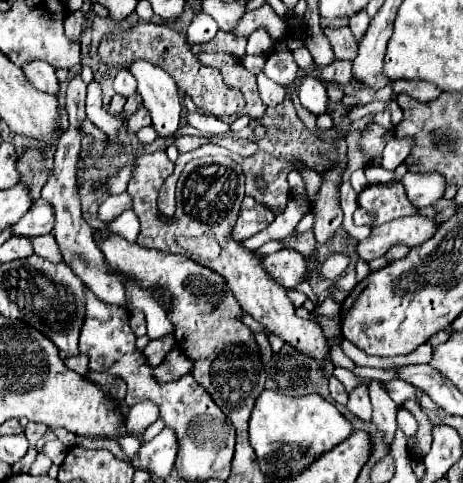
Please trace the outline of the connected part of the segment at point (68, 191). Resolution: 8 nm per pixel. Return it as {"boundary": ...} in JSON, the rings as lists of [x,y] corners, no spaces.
{"boundary":[[[79,71],[73,79],[69,79],[69,85],[67,85],[67,91],[65,91],[65,109],[69,113],[71,127],[59,139],[57,153],[55,153],[55,165],[51,169],[51,177],[49,177],[47,185],[41,191],[41,197],[47,199],[55,207],[53,235],[57,239],[57,245],[59,245],[61,253],[63,253],[63,261],[75,271],[75,275],[79,275],[85,281],[85,285],[103,303],[111,303],[111,305],[117,305],[117,307],[127,307],[127,293],[123,291],[125,287],[123,287],[121,279],[117,279],[117,275],[107,271],[103,253],[93,241],[93,229],[81,217],[81,203],[79,203],[79,195],[77,195],[79,191],[77,191],[77,179],[75,179],[75,163],[77,163],[77,157],[79,157],[79,151],[81,151],[79,123],[85,117],[85,95],[87,95],[87,85],[83,83],[81,71]]]}

